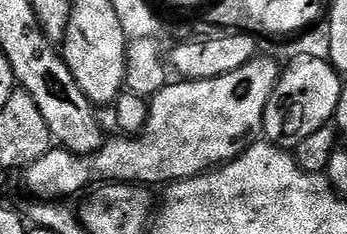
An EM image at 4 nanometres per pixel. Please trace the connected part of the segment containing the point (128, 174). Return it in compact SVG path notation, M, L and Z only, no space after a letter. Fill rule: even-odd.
M260 54L246 66L225 76L209 80L169 82L163 90L151 97L148 121L143 132L120 138L124 140L105 139L104 145L90 156L76 156L62 147L53 147L51 152L38 158L38 162L23 169L24 184L41 201L56 202L61 198L68 198L64 196L72 196L75 192L82 191L95 176L100 182L123 182L145 186L167 186L177 180L201 176L203 172L237 160L249 144L263 133L266 102L270 102L270 96L274 94L281 71L281 61L271 60L270 57Z

